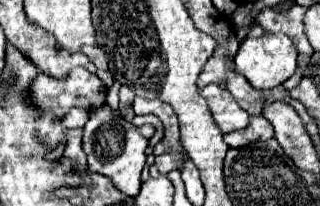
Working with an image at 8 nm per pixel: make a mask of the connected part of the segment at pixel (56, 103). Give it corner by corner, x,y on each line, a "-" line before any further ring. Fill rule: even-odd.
75,68
71,70
71,74
67,74
67,78
57,80
51,78
49,74
43,74
41,70
37,72
37,78
33,78
31,86
29,86
29,98
31,102
35,102
41,110
49,110
53,112
59,120
63,120
67,116
67,112
71,108
83,108
87,112
97,110
105,104
107,100
107,88
103,86
103,82
97,78
97,74
89,72
87,68

